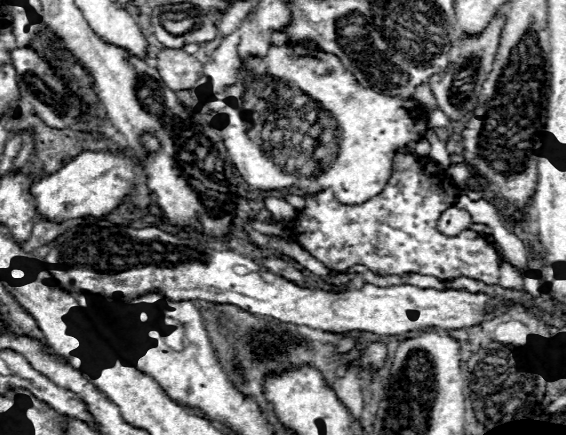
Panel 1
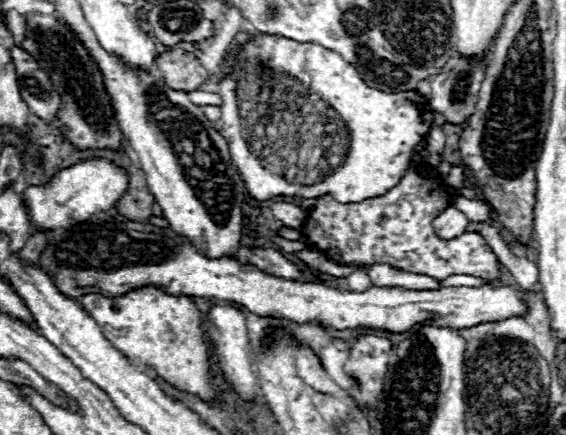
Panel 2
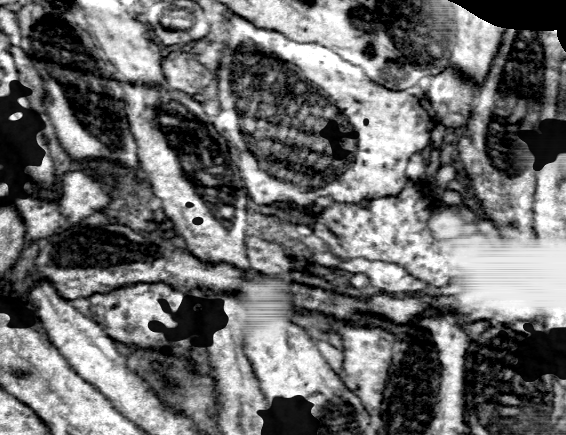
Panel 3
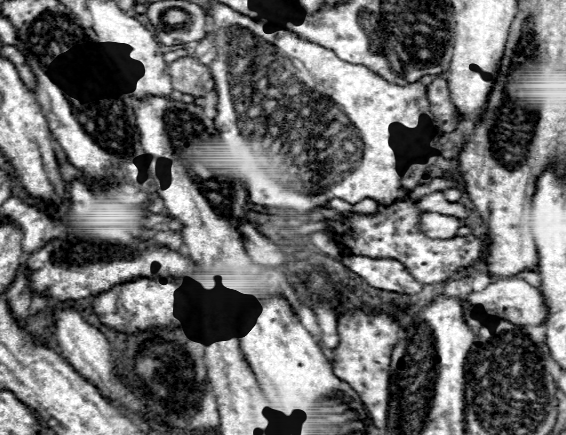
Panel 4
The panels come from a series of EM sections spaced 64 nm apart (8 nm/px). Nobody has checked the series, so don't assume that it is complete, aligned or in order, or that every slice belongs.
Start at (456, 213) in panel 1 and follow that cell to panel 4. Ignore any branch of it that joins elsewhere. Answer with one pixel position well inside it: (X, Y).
(435, 225)

